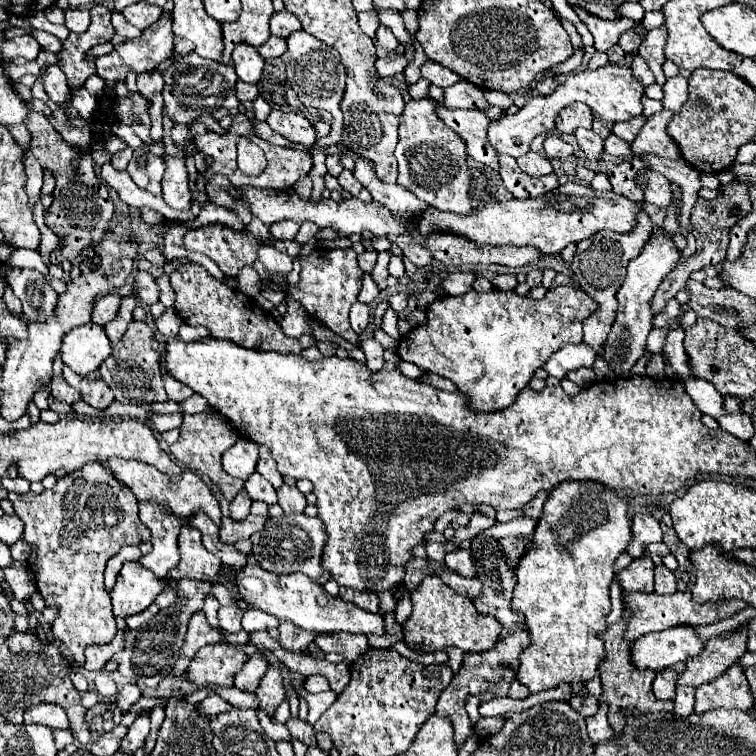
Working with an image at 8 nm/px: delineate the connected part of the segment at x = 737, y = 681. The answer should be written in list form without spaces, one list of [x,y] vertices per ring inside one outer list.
[[[733,664],[723,676],[697,688],[695,714],[705,714],[717,708],[737,708],[745,712],[753,708],[753,696],[739,664]]]

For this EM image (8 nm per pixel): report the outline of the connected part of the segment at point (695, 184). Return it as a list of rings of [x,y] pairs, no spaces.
[[[643,156],[643,162],[647,166],[651,166],[655,172],[663,174],[665,178],[669,178],[669,180],[673,180],[673,182],[677,182],[681,186],[681,192],[683,192],[685,198],[683,198],[679,222],[683,226],[687,226],[687,229],[691,231],[689,210],[695,206],[695,200],[699,198],[699,190],[701,190],[699,172],[695,172],[695,168],[691,168],[683,158],[667,160],[667,158],[659,158],[659,156]]]

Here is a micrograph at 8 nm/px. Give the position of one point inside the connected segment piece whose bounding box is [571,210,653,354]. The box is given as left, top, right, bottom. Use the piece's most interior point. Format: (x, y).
(600, 263)

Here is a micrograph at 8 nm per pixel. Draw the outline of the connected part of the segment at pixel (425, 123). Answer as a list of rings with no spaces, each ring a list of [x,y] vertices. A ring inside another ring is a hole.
[[[431,98],[409,100],[401,112],[399,120],[399,142],[395,148],[397,159],[397,184],[413,192],[419,200],[427,202],[433,208],[447,212],[471,212],[471,170],[467,166],[467,146],[465,142],[437,116],[437,102]],[[435,158],[435,170],[431,176],[431,160]],[[425,160],[425,164],[423,164]]]

